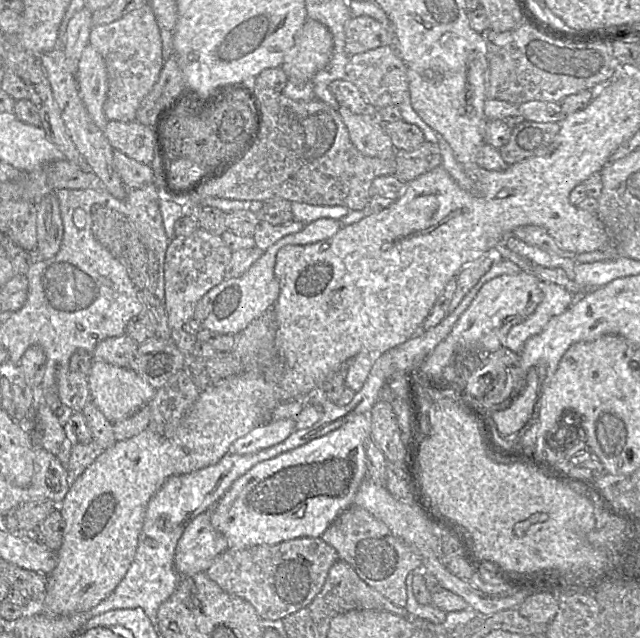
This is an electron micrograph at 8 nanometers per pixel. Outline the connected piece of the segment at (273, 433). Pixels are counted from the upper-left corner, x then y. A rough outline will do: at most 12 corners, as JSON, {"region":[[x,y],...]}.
{"region":[[295,418],[260,424],[229,452],[255,453],[297,430]]}

